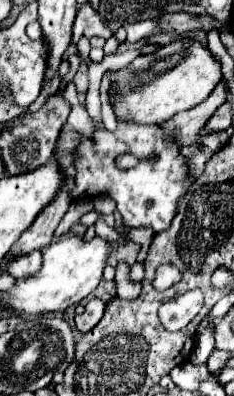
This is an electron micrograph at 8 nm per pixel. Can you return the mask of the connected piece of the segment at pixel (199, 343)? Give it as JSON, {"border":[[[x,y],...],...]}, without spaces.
{"border":[[[211,321],[209,327],[207,327],[205,331],[201,331],[201,333],[197,335],[197,339],[195,339],[195,347],[193,347],[191,357],[189,357],[189,361],[195,363],[195,365],[205,365],[207,359],[209,359],[209,355],[211,355],[211,351],[213,351],[213,345],[215,345],[215,343],[213,343],[213,333],[211,333],[213,323],[215,323],[215,321]]]}

